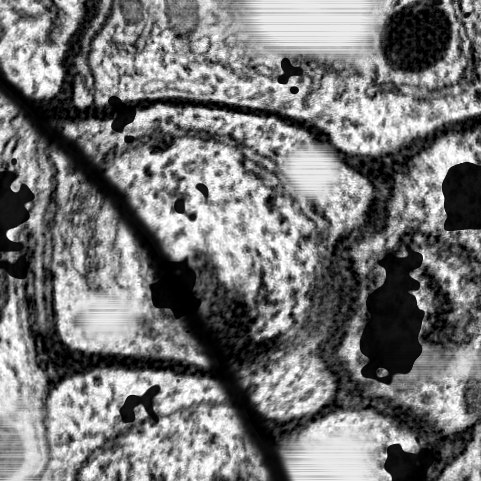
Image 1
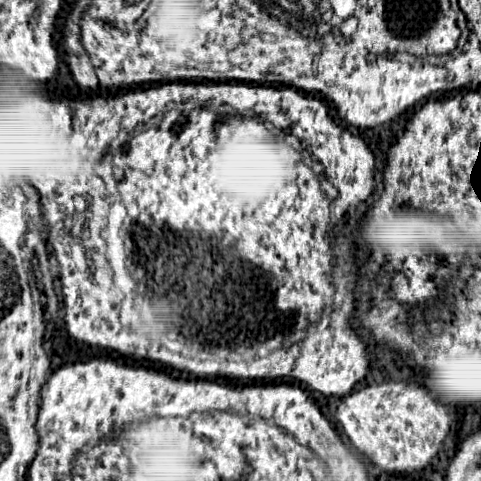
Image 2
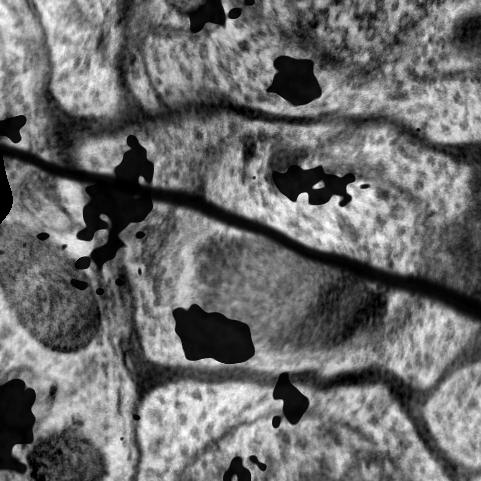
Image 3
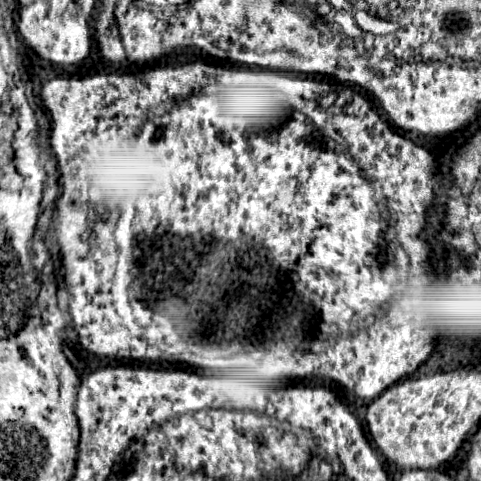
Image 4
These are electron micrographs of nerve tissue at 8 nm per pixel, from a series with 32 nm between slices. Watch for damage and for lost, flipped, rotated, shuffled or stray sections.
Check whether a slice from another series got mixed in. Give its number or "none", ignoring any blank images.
none

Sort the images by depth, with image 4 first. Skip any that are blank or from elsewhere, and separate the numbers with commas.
4, 3, 2, 1

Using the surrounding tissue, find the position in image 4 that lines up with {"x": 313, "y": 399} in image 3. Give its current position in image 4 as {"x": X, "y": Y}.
{"x": 263, "y": 397}

